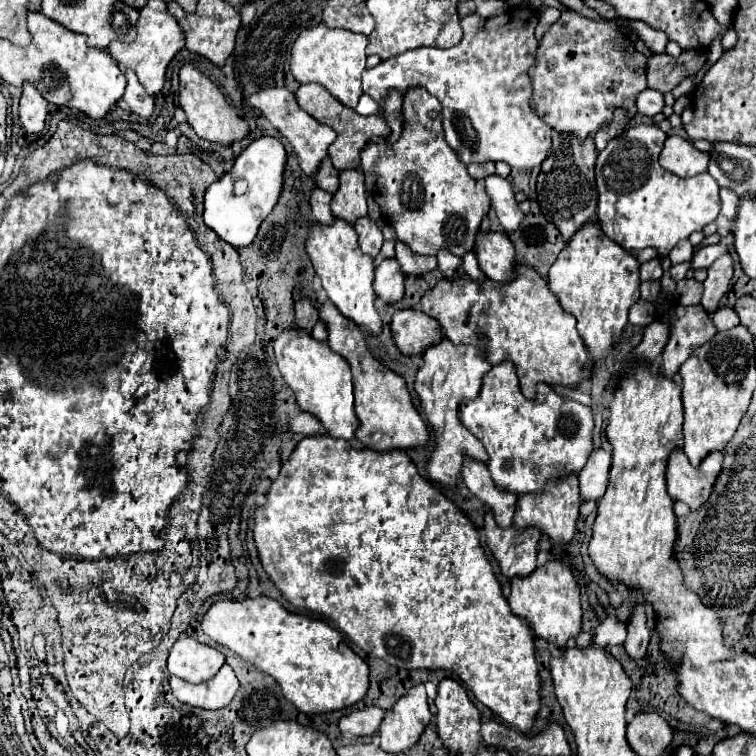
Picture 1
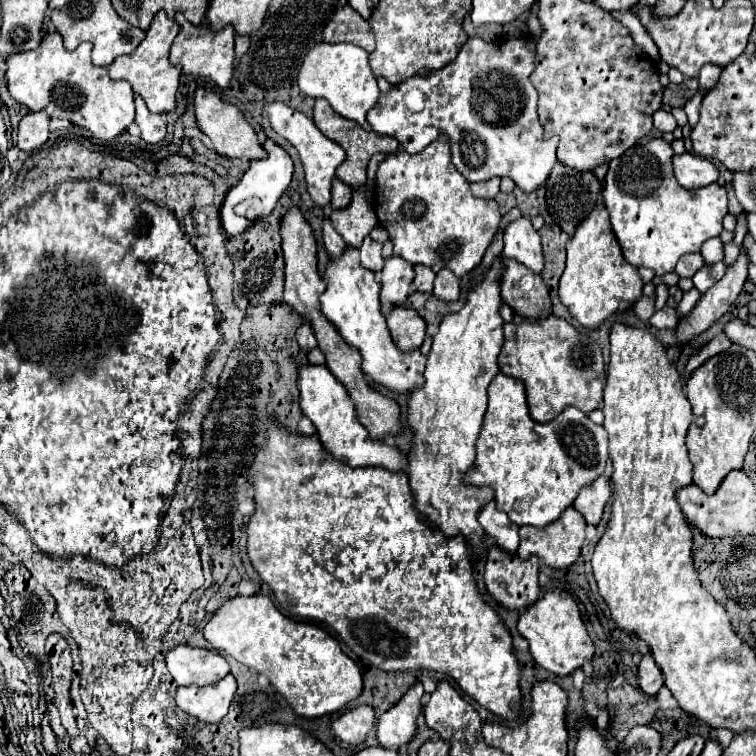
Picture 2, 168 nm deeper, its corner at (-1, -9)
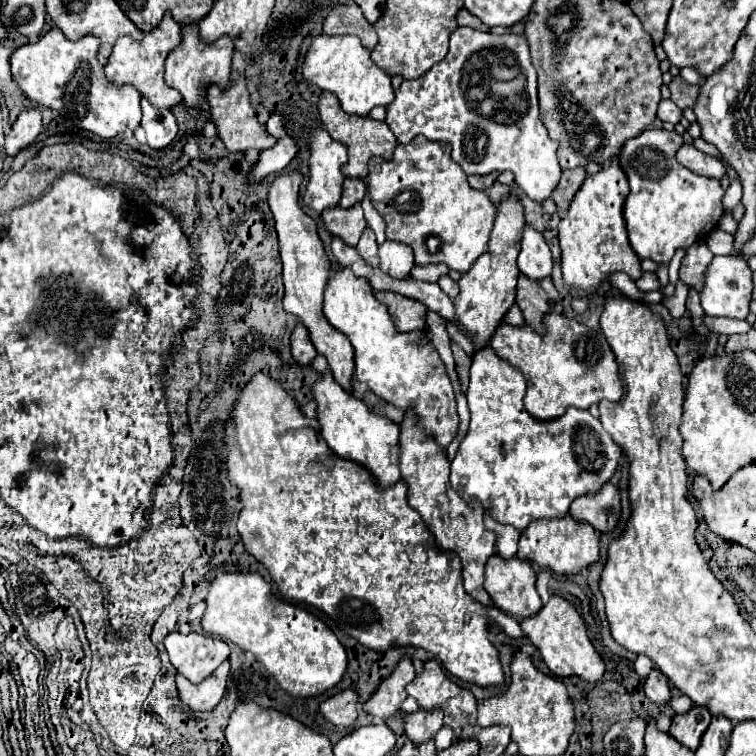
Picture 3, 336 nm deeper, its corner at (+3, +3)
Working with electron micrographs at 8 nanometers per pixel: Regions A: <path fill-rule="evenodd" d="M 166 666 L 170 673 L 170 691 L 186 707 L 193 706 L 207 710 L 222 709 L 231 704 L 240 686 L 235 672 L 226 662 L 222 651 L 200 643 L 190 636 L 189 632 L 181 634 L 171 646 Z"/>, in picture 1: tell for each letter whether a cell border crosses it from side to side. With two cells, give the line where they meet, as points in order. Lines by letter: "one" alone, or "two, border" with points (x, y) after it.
A: two, border (225, 661), (212, 677), (202, 682), (194, 683), (178, 676), (170, 676)

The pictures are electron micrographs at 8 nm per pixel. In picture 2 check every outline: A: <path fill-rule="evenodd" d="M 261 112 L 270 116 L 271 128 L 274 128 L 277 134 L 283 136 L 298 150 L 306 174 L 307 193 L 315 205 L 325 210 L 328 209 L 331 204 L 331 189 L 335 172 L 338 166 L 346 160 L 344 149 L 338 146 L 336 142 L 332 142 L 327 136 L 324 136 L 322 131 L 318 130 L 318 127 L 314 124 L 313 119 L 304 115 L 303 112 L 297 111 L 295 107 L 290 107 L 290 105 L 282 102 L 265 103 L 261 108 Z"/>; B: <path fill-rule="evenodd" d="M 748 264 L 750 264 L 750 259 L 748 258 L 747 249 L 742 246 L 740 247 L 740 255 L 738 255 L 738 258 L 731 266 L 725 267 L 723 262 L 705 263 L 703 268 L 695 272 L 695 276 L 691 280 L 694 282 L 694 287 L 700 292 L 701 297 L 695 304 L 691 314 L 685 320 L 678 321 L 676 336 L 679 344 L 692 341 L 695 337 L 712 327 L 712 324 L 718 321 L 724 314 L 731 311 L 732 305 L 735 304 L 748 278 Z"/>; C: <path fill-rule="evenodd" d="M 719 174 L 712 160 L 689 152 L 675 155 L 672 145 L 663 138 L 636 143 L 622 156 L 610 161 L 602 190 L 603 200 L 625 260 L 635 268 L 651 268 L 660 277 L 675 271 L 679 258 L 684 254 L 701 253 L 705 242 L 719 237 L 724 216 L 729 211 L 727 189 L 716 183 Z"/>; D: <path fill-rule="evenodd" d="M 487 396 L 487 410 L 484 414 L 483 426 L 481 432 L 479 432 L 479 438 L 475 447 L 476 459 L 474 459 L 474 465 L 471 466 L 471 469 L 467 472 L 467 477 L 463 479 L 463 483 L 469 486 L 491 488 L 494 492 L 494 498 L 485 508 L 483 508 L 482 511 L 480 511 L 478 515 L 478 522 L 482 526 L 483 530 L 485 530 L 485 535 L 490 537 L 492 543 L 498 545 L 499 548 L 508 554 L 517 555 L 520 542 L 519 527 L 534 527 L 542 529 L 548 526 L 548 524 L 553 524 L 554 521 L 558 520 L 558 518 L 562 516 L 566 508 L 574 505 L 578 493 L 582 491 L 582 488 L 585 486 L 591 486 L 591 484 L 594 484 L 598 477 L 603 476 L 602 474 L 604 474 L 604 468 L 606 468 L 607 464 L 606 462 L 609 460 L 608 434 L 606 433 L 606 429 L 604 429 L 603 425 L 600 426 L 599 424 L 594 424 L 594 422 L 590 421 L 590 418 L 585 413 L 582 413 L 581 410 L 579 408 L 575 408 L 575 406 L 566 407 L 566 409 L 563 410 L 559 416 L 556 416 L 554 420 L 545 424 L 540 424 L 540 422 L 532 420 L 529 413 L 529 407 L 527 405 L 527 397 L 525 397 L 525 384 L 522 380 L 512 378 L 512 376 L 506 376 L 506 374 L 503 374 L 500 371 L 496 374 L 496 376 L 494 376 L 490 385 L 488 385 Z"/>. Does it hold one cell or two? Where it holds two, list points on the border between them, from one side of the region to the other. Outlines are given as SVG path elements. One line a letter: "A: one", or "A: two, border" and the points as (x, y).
A: one
B: two, border (725, 267), (721, 278), (701, 295)
C: two, border (674, 154), (672, 157), (673, 175), (684, 187), (692, 188), (715, 183)
D: two, border (493, 500), (494, 505), (503, 511), (518, 527)

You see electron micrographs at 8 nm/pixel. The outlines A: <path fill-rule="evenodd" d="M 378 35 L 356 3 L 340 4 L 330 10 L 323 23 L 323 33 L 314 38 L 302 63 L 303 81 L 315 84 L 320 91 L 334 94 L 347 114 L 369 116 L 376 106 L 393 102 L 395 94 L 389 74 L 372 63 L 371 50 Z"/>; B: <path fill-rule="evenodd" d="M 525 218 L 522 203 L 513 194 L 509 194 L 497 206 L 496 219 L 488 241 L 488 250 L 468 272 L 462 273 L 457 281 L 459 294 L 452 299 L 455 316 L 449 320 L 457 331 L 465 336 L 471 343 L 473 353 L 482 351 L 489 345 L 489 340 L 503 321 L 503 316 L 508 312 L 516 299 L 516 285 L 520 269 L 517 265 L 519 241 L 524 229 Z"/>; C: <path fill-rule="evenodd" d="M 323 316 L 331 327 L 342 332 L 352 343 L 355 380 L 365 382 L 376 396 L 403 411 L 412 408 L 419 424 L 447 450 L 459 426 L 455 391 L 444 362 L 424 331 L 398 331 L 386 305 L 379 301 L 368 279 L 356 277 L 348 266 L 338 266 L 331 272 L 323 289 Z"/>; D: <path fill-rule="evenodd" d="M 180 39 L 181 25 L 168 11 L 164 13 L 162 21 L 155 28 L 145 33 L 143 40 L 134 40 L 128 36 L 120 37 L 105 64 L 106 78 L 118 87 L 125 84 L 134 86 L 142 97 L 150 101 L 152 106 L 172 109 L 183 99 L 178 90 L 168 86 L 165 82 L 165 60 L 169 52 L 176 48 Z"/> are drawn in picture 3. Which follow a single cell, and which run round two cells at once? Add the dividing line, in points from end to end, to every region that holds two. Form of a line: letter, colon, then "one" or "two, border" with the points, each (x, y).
A: two, border (323, 33), (355, 35), (370, 51)
B: one
C: one
D: one

